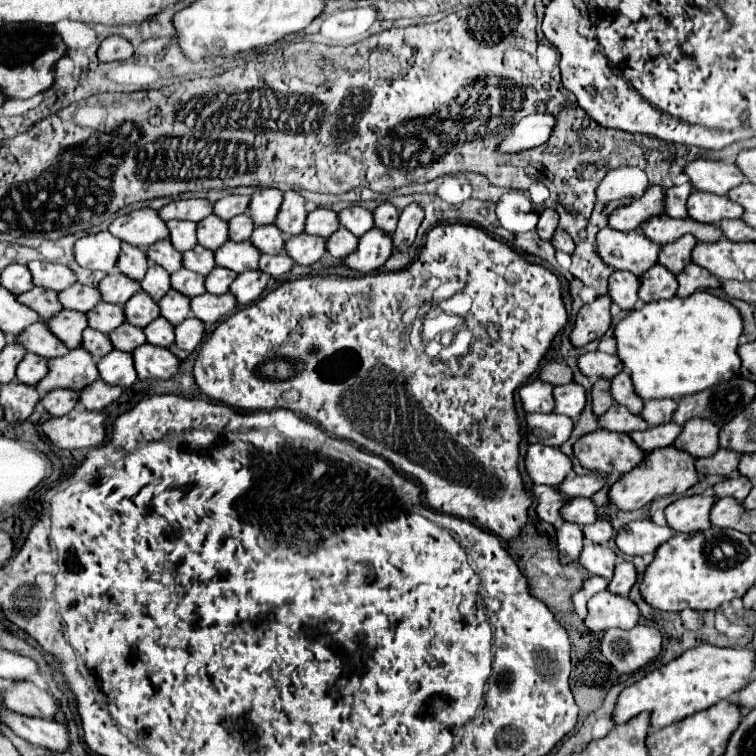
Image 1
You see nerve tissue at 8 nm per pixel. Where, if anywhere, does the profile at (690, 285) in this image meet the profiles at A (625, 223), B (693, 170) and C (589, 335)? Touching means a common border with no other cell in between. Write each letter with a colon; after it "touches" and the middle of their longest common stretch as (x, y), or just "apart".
A: apart
B: apart
C: apart

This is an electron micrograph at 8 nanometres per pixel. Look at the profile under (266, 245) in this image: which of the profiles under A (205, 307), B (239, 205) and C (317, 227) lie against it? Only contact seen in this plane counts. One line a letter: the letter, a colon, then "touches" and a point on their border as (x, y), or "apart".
A: apart
B: apart
C: apart

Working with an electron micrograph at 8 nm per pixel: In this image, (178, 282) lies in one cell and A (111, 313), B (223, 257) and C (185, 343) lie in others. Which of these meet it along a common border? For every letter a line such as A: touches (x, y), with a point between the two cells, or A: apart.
A: apart
B: apart
C: apart

